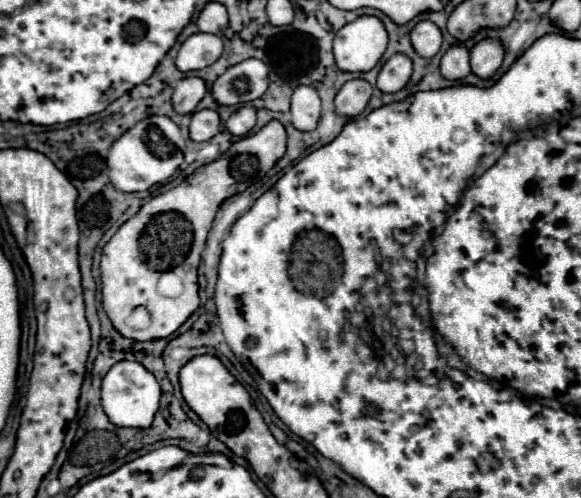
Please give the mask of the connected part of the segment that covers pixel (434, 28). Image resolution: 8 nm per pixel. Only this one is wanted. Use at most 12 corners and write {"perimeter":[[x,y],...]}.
{"perimeter":[[420,21],[410,33],[420,57],[434,57],[442,45],[436,23]]}

